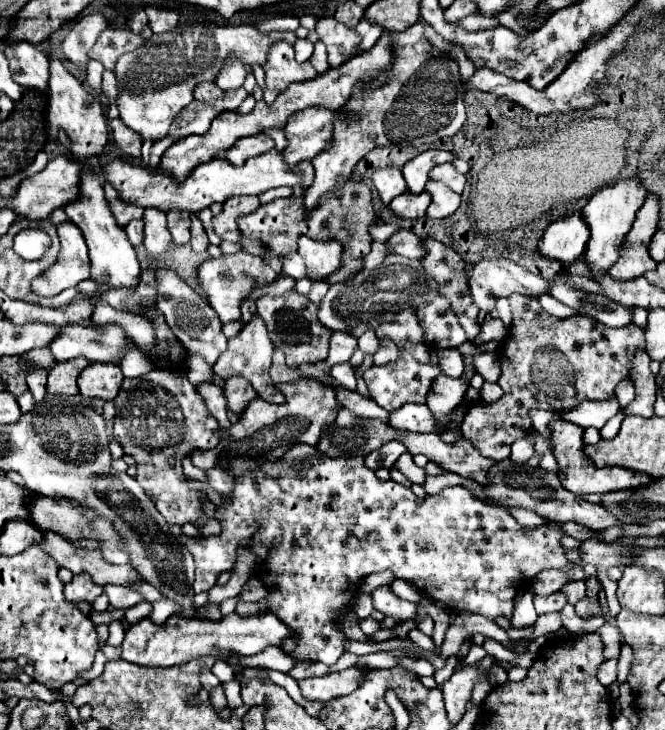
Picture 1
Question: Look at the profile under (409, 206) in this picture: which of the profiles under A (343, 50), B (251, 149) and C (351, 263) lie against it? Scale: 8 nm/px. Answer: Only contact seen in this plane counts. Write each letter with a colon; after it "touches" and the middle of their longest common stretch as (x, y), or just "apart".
A: apart
B: apart
C: apart

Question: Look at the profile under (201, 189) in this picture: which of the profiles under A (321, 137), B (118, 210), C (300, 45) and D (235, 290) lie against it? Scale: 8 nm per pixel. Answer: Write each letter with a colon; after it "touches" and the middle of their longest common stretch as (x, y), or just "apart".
A: touches (287, 160)
B: touches (125, 199)
C: apart
D: apart

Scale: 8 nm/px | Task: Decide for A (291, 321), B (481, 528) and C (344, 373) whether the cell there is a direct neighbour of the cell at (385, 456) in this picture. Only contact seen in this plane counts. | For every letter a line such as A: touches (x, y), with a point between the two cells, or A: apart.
A: apart
B: touches (367, 466)
C: apart

